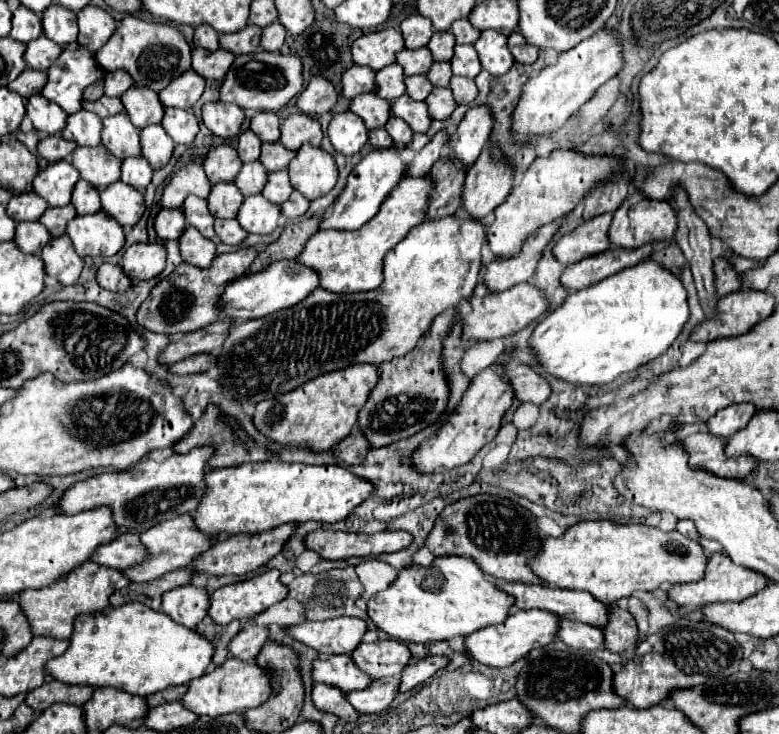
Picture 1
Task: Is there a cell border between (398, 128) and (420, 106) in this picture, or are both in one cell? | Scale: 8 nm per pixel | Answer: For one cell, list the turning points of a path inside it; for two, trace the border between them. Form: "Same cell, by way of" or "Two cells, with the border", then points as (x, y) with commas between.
Two cells, with the border (391, 114), (394, 114), (396, 117), (400, 117), (400, 119), (404, 119), (406, 123), (410, 124), (410, 127), (415, 132)

